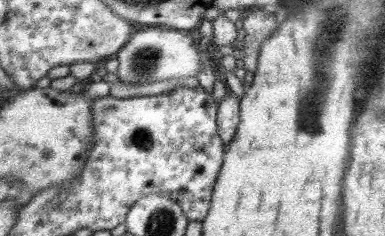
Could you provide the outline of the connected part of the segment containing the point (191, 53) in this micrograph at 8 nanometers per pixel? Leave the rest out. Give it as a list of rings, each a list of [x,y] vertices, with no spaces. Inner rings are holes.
[[[140,27],[133,36],[119,49],[117,59],[118,83],[125,85],[145,85],[170,79],[196,77],[202,61],[193,41],[185,31],[167,31],[167,27]]]

